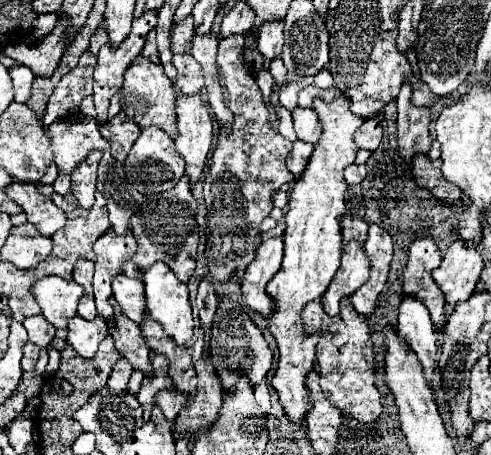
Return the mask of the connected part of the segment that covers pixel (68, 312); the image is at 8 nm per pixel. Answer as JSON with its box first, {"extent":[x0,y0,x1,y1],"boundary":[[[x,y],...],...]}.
{"extent":[32,277,84,329],"boundary":[[[44,277],[32,287],[32,293],[46,321],[50,321],[56,329],[66,329],[68,319],[78,315],[76,307],[84,293],[84,287],[60,277]]]}

